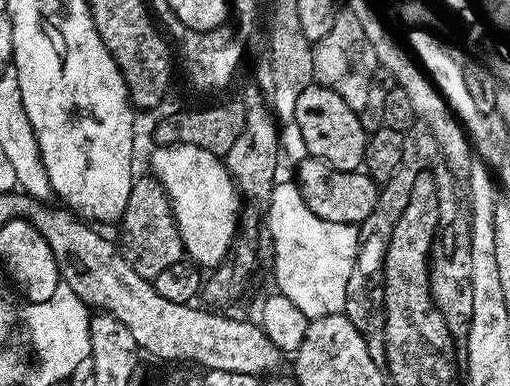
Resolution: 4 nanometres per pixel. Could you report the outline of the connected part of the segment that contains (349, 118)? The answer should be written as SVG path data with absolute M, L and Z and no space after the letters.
M313 84L304 89L294 108L294 126L300 129L300 138L311 157L328 162L336 170L360 170L363 167L364 146L368 142L368 134L359 123L357 111L352 110L350 104L346 104L346 100L342 100L342 96L338 96L338 92L334 92L329 86Z

